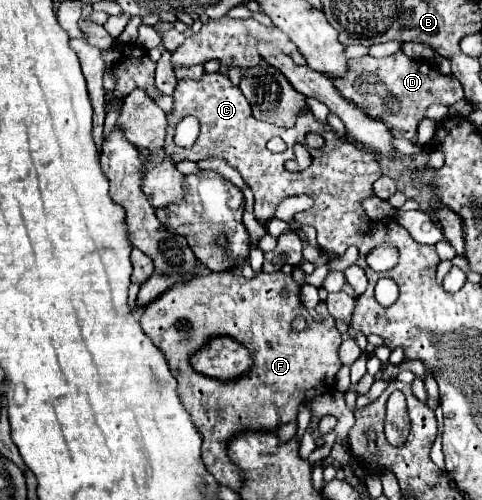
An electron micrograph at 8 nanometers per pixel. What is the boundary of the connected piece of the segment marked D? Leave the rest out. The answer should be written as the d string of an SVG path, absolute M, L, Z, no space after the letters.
M397 51L391 57L371 57L365 55L361 59L349 61L349 75L345 79L333 81L335 87L345 95L347 99L353 99L367 115L373 115L375 119L381 119L393 137L413 141L417 135L417 125L425 117L425 111L433 103L441 103L451 107L453 103L463 99L461 83L455 77L447 77L437 71L433 63L417 61L407 57L403 51Z

